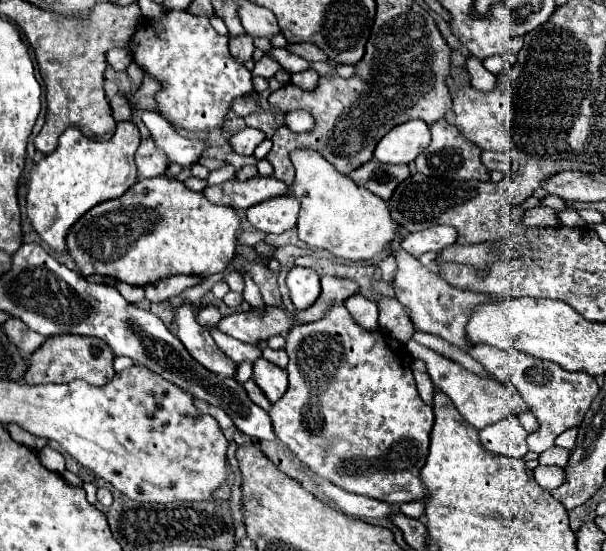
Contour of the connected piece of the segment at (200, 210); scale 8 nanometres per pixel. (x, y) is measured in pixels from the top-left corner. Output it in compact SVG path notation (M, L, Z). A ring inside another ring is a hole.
M162 175L158 179L154 177L138 181L122 197L92 207L68 231L66 245L70 257L82 269L82 275L98 273L114 277L116 281L124 281L128 285L146 287L174 275L210 277L222 273L236 257L240 235L242 235L242 221L236 209L230 209L226 205L214 205L206 199L204 193L190 191L184 183L176 179L166 179Z

